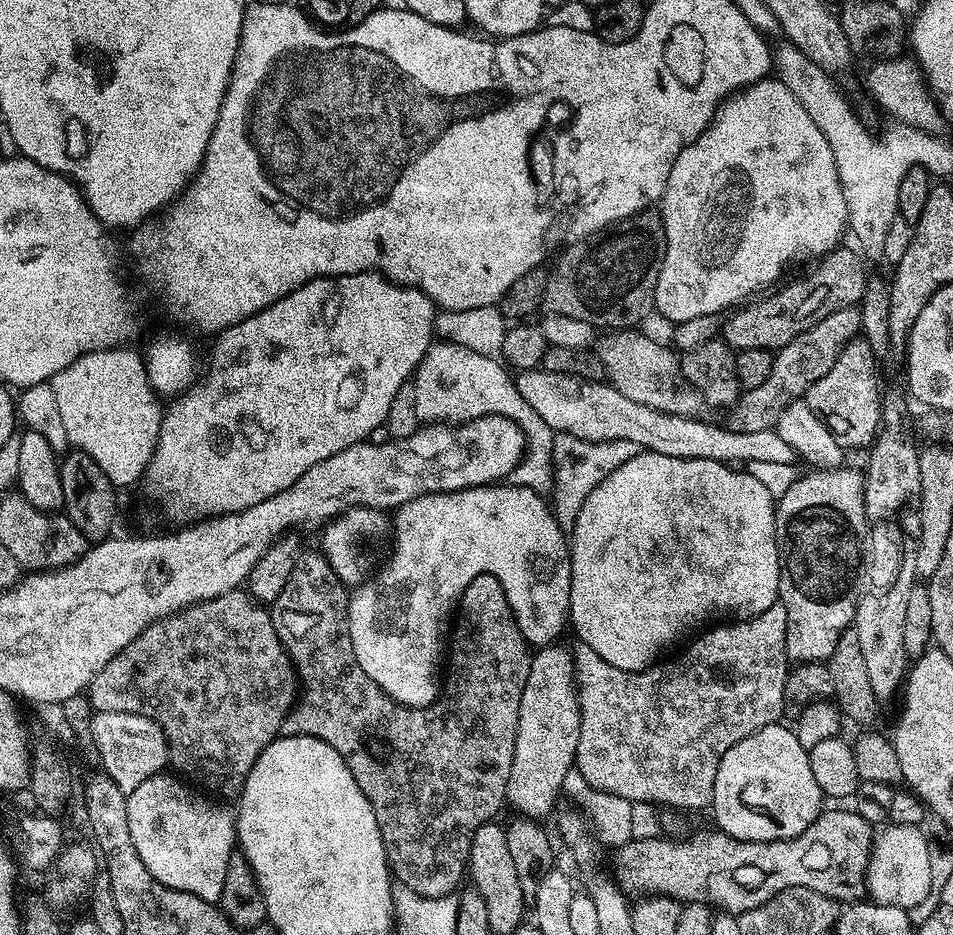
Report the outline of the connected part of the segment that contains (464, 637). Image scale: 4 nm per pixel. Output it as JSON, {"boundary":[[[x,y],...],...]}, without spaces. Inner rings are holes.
{"boundary":[[[304,550],[294,562],[294,570],[290,570],[290,582],[286,582],[282,594],[278,594],[276,601],[270,605],[274,630],[284,644],[284,651],[292,659],[292,667],[296,669],[298,684],[302,689],[292,711],[285,715],[283,735],[313,736],[329,744],[344,759],[350,774],[356,779],[362,794],[368,799],[374,810],[374,818],[378,822],[378,830],[382,834],[384,853],[388,855],[391,871],[397,881],[400,879],[401,885],[414,890],[420,896],[429,896],[430,898],[453,895],[461,887],[460,879],[465,879],[470,846],[474,842],[474,834],[478,830],[478,826],[493,823],[497,819],[496,815],[499,814],[500,807],[503,809],[506,804],[510,762],[514,758],[514,738],[518,730],[518,706],[522,701],[523,687],[526,686],[526,678],[530,674],[532,662],[530,645],[520,633],[520,627],[514,618],[510,602],[506,598],[506,590],[502,590],[502,582],[496,576],[491,576],[489,572],[483,572],[478,578],[474,578],[474,582],[470,582],[470,586],[466,586],[466,590],[460,595],[458,611],[454,616],[454,627],[450,632],[452,689],[445,696],[443,693],[428,708],[407,708],[405,704],[391,700],[372,681],[370,674],[366,674],[366,670],[362,670],[362,666],[358,666],[358,658],[354,654],[354,646],[350,642],[348,597],[349,593],[346,591],[345,584],[340,581],[323,551],[308,552],[308,550]]]}

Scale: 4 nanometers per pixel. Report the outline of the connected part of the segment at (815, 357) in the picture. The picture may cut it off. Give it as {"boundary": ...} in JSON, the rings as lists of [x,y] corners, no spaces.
{"boundary":[[[853,306],[843,308],[818,322],[810,330],[798,334],[784,348],[775,353],[770,378],[759,386],[747,389],[741,395],[738,403],[727,413],[727,427],[736,432],[753,432],[754,430],[773,430],[778,418],[782,418],[782,410],[790,406],[790,402],[801,399],[811,386],[838,358],[838,354],[861,331],[860,310]]]}

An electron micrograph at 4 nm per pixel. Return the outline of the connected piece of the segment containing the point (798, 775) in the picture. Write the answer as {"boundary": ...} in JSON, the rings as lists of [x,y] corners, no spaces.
{"boundary":[[[777,722],[762,726],[762,730],[754,730],[754,734],[742,738],[742,742],[730,746],[730,750],[722,754],[722,762],[718,762],[718,774],[714,778],[710,813],[716,819],[715,827],[719,831],[733,836],[735,840],[765,844],[775,840],[793,840],[802,834],[818,819],[824,803],[826,797],[810,770],[808,749],[802,746],[791,727],[787,728],[784,722]]]}

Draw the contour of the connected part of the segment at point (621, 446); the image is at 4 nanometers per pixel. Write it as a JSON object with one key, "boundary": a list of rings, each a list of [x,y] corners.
{"boundary":[[[560,434],[553,442],[553,484],[550,507],[558,526],[564,533],[571,533],[586,498],[612,472],[642,451],[634,442],[625,440],[583,440],[577,436]]]}

